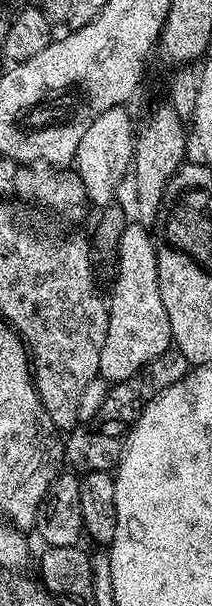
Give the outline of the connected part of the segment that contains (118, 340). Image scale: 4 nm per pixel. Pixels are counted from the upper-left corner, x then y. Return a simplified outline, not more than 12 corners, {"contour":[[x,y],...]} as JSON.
{"contour":[[147,225],[114,251],[99,377],[130,380],[173,345]]}

